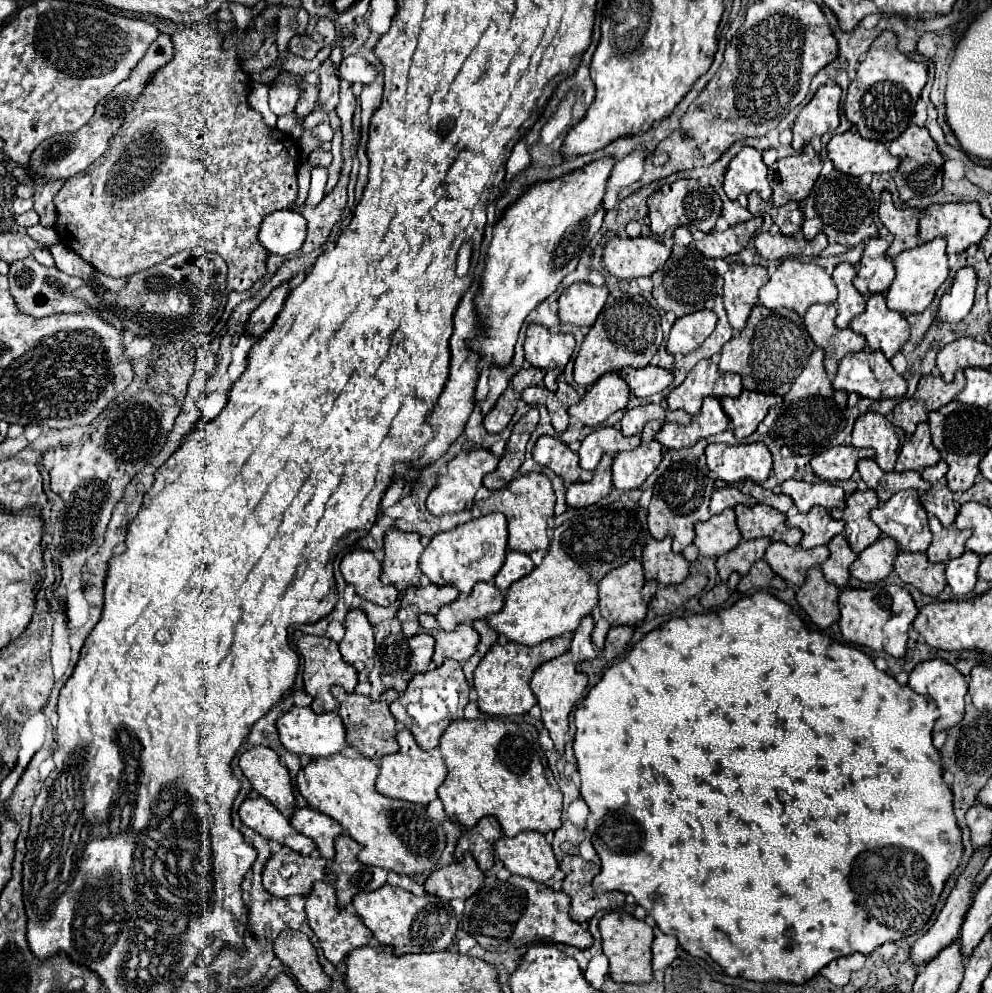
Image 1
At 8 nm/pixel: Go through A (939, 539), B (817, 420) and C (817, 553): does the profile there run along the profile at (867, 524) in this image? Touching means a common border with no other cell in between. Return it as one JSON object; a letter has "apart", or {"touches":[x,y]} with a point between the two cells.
{"A":"apart","B":"apart","C":"apart"}

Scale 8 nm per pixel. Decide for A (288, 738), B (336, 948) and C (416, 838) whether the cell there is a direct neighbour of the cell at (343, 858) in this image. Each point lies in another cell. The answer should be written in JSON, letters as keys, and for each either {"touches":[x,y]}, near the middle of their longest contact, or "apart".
{"A":"apart","B":{"touches":[336,898]},"C":{"touches":[360,850]}}

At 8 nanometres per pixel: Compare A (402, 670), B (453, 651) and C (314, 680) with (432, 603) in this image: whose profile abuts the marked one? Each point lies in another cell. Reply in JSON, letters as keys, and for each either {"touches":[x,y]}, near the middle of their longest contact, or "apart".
{"A":{"touches":[410,635]},"B":{"touches":[421,613]},"C":"apart"}

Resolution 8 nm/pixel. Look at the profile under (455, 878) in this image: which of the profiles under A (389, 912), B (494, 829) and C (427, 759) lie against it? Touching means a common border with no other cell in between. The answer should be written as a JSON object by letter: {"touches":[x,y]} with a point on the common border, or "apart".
{"A":{"touches":[439,897]},"B":{"touches":[474,859]},"C":"apart"}

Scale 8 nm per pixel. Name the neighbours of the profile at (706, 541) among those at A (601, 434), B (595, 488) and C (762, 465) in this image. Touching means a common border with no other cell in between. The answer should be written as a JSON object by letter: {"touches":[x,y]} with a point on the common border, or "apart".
{"A":"apart","B":"apart","C":"apart"}

